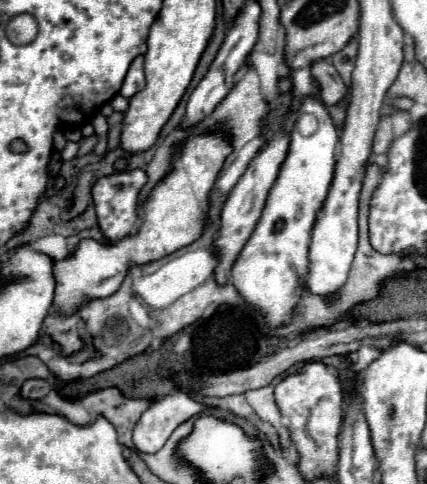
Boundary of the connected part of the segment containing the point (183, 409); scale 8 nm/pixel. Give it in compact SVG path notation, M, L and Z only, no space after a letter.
M176 392L156 398L134 426L132 442L138 452L158 452L178 424L202 412L202 404L190 394Z

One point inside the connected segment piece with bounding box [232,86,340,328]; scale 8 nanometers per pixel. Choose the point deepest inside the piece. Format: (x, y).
(269, 274)

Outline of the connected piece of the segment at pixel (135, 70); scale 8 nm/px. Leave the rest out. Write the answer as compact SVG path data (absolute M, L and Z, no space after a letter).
M144 56L134 58L134 62L130 64L130 70L122 82L120 94L124 98L132 98L136 92L140 92L144 88Z

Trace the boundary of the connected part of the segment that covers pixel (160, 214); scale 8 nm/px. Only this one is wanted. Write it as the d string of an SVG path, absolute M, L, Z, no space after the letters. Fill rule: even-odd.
M208 132L188 138L178 158L174 160L174 170L152 190L144 206L144 224L140 226L136 236L122 238L116 244L82 240L66 260L54 262L56 278L54 304L58 312L72 314L76 312L76 308L80 308L84 300L114 294L116 288L120 288L130 266L142 266L146 262L164 258L198 240L208 214L210 190L224 164L224 158L230 152L232 148L222 132Z

